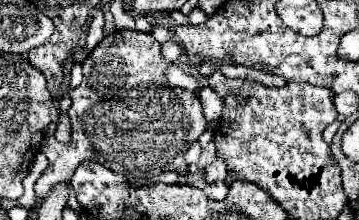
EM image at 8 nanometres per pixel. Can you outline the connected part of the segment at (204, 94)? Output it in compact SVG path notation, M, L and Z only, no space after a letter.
M204 88L202 92L200 92L200 102L202 102L202 112L204 112L204 118L206 118L206 122L208 122L208 132L212 132L212 128L210 128L210 124L222 114L222 100L216 96L216 92L214 90L210 90L210 88Z

